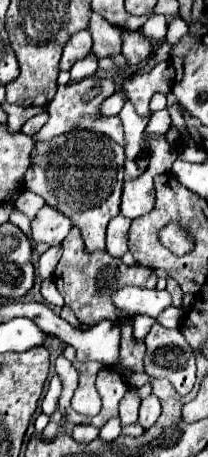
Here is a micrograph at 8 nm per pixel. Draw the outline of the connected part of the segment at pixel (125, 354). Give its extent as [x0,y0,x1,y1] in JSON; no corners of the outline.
[120,320,144,372]

